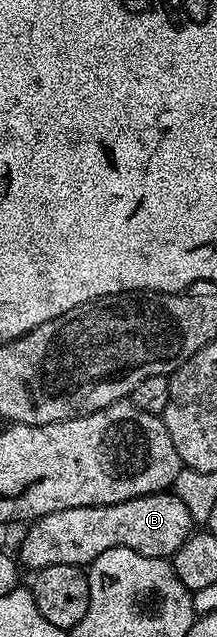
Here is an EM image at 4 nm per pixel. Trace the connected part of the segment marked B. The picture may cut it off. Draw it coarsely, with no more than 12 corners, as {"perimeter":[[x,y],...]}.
{"perimeter":[[169,490],[48,513],[23,568],[85,568],[117,547],[170,559],[196,520]]}

